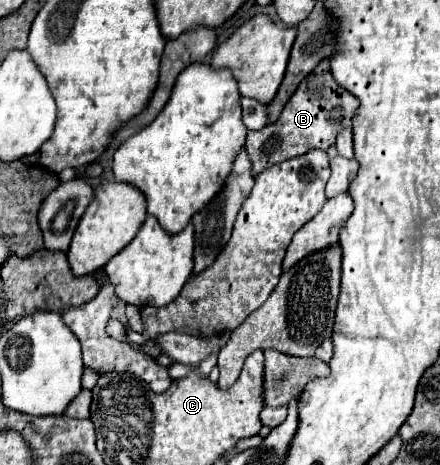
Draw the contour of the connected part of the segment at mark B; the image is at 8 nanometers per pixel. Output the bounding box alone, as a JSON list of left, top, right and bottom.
[245,60,359,176]

